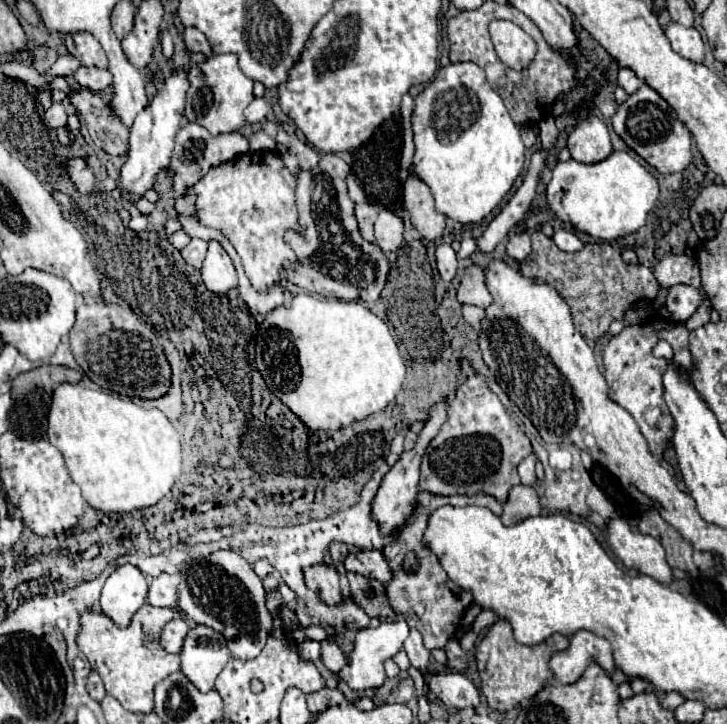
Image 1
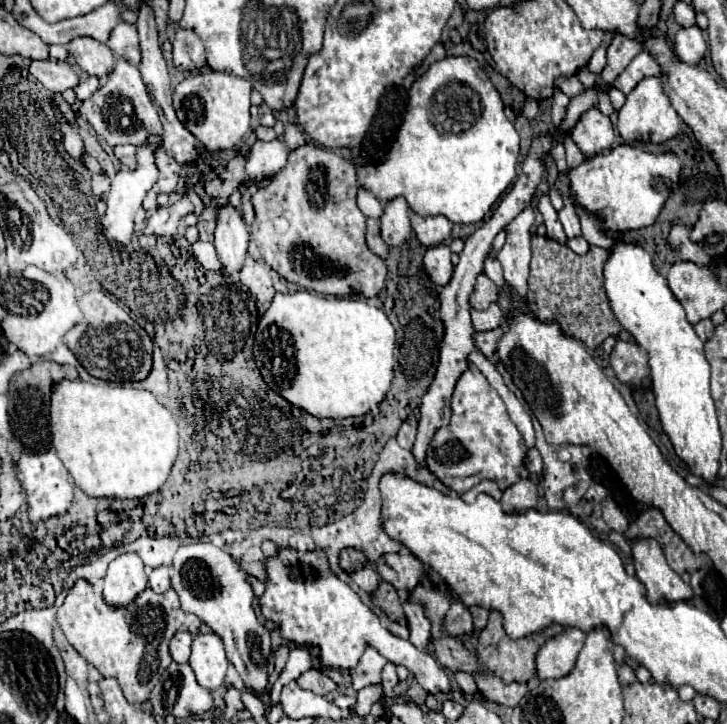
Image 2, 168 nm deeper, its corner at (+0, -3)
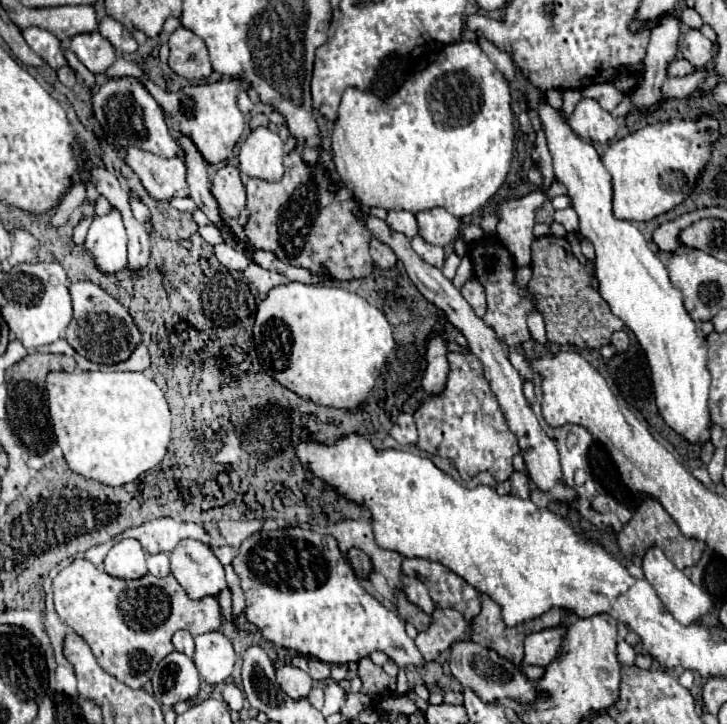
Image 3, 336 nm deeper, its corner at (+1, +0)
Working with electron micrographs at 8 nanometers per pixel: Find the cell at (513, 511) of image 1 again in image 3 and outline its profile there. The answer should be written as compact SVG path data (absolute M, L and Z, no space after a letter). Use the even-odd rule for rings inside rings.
M513 472L505 482L497 484L497 494L511 494L519 498L529 498L529 478L523 472Z

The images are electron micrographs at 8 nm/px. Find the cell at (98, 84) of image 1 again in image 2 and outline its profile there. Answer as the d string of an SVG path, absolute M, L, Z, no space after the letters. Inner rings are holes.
M32 61L30 63L30 73L52 93L62 93L66 89L74 89L80 83L80 77L76 75L74 67L68 63L60 61Z

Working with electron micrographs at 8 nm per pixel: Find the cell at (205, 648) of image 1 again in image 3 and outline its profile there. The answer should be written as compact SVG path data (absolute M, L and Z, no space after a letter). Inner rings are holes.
M223 632L195 636L195 666L209 684L229 680L235 666L235 650Z

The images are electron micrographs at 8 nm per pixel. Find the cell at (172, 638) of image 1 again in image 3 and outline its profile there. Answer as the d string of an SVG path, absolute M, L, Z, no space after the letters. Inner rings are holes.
M177 630L173 636L173 646L177 652L193 656L193 636L187 630Z

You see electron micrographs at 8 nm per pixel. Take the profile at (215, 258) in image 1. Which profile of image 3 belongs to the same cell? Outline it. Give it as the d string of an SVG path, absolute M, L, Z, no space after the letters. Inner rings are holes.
M223 166L217 170L211 192L219 202L219 210L231 218L237 218L245 208L245 186L235 166Z

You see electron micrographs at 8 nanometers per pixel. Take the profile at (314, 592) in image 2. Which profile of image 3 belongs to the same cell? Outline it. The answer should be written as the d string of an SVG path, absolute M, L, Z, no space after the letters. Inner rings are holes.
M303 528L259 530L241 542L231 566L245 592L245 616L261 630L265 640L325 664L359 662L373 650L381 650L399 664L397 692L409 691L405 666L425 662L407 636L399 614L387 610L363 590L333 536Z

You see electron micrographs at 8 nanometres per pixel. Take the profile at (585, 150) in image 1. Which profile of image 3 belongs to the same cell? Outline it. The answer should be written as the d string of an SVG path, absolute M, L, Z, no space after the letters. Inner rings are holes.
M583 98L573 114L569 116L569 126L589 142L609 142L617 134L615 118L599 106L593 98Z

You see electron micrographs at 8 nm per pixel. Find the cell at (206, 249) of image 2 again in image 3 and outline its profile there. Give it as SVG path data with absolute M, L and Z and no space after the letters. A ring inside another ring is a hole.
M229 244L215 246L215 256L229 270L245 270L249 266L249 258L243 252L231 248Z

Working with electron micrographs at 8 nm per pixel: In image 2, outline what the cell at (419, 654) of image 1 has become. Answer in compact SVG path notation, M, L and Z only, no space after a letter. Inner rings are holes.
M404 601L402 603L406 619L408 619L408 629L410 629L410 637L408 641L420 649L420 651L428 651L428 643L430 643L430 621L424 617L424 609L422 605Z

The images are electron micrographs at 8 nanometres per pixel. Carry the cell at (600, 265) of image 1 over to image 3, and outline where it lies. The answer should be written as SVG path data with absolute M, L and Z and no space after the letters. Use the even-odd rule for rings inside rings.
M553 234L537 238L531 246L533 250L533 278L529 280L531 296L541 312L547 328L547 340L555 344L571 344L577 348L601 348L607 346L611 334L623 328L623 320L617 318L609 304L601 298L597 290L591 288L593 262L583 266L571 252L567 238L557 238Z

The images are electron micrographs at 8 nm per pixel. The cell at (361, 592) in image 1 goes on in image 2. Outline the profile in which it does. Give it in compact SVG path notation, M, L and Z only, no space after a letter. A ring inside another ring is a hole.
M380 581L378 589L372 593L372 601L374 601L376 607L380 607L380 609L384 611L384 615L386 615L390 621L398 621L400 625L406 623L400 597L398 597L396 589L394 589L392 585L388 585L386 581Z

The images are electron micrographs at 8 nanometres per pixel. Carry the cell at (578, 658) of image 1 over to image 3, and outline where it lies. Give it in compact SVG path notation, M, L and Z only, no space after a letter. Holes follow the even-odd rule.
M547 628L541 632L531 632L525 638L525 664L547 666L561 650L561 638L565 628Z

